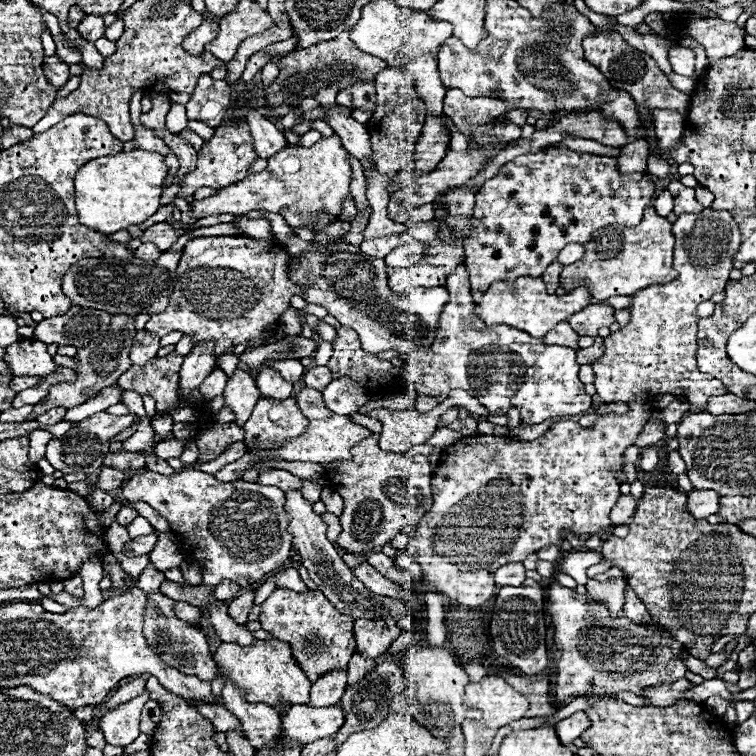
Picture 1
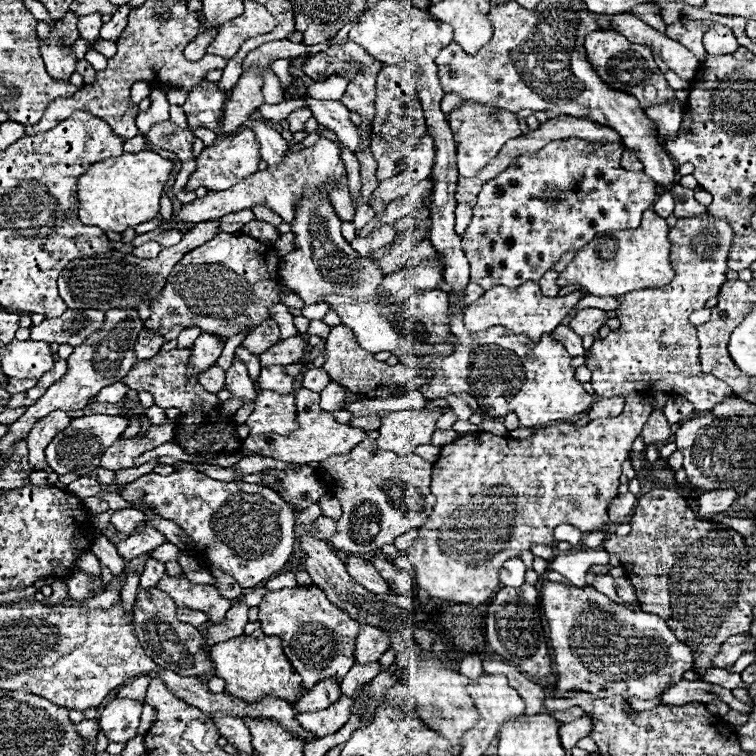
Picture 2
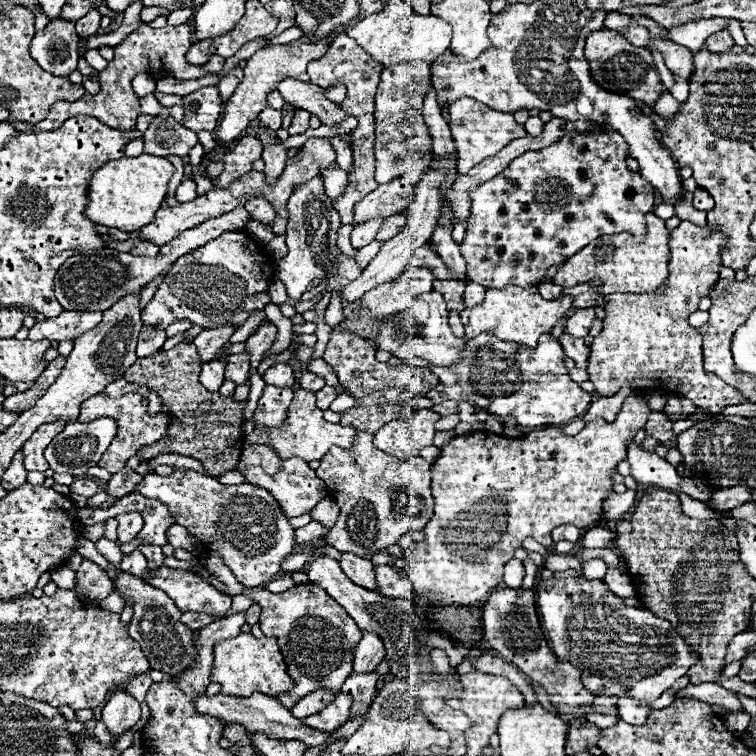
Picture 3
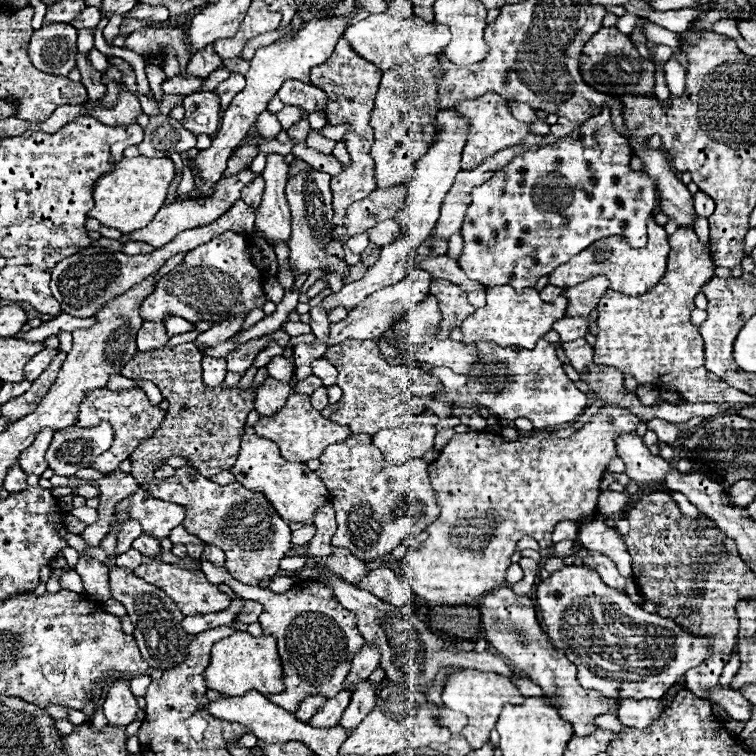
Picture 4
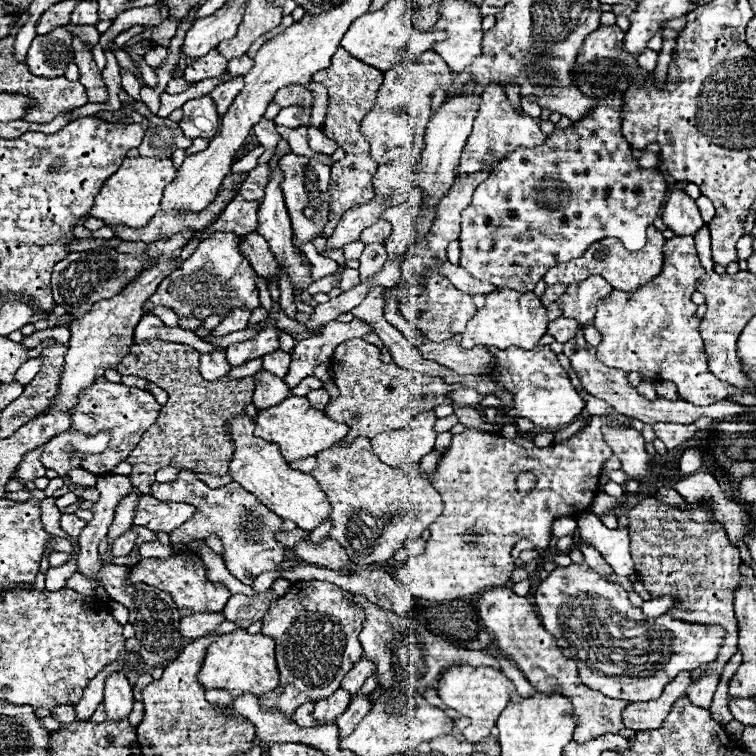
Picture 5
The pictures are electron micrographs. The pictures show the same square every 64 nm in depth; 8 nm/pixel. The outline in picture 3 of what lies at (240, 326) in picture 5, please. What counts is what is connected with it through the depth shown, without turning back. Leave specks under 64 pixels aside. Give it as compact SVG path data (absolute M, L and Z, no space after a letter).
M220 326L218 330L202 330L192 342L198 348L200 360L208 362L214 358L214 354L230 340L230 336L234 334L234 326Z

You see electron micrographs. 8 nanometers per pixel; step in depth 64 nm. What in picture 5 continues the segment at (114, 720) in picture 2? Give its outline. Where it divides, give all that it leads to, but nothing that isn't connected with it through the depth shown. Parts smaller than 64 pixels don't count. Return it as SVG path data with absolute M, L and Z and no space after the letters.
M114 672L104 682L104 706L110 720L122 720L132 710L132 688L122 672Z

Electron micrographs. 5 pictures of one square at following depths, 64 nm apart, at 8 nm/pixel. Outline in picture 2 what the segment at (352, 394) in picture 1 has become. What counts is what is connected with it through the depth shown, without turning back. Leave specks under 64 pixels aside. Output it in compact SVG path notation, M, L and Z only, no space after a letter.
M330 382L322 392L320 392L320 406L322 410L328 410L328 412L338 412L342 410L340 404L342 400L346 398L348 392L344 392L336 382Z

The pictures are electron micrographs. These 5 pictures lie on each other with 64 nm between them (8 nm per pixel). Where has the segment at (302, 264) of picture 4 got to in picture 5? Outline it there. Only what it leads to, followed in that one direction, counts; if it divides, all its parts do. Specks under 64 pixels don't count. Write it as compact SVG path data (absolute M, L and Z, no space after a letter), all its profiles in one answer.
M288 152L280 158L280 168L284 172L282 192L288 214L292 218L292 232L294 232L294 246L300 248L304 242L312 242L312 238L320 236L320 230L328 222L328 180L330 180L330 166L326 164L310 164L306 156L298 156Z

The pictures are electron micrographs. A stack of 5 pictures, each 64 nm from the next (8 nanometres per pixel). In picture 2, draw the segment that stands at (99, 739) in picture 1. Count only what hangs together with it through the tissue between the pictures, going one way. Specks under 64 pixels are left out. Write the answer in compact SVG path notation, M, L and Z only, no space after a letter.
M84 720L76 724L78 733L90 743L96 743L100 730L99 722L96 720Z

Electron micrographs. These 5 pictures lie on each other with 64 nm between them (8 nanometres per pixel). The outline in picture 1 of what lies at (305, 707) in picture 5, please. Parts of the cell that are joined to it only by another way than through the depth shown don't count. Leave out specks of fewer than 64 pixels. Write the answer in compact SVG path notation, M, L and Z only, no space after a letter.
M334 670L334 672L324 674L312 684L308 706L324 708L324 706L338 704L344 694L344 686L346 686L346 672Z

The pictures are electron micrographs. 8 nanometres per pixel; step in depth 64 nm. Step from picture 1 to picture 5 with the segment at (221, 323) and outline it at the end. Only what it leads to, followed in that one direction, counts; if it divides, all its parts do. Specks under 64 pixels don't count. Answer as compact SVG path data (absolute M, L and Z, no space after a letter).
M216 232L202 240L194 254L162 282L156 294L146 302L146 308L162 304L186 318L208 318L212 314L226 316L232 308L240 306L258 308L260 300L254 276L250 262L238 248L238 236L234 232Z

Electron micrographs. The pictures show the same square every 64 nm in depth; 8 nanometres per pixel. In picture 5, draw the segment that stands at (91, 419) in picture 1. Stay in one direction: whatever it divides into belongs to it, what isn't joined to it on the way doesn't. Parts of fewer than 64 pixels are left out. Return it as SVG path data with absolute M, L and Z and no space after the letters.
M62 432L54 436L50 442L46 442L40 462L56 470L60 476L64 476L68 470L78 468L84 454L100 454L108 448L110 436L108 432L100 432L96 436L84 436L80 432Z

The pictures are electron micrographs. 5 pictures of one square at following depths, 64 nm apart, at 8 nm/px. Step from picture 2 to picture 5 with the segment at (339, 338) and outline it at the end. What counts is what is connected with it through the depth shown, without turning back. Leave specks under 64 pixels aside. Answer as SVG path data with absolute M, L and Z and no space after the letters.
M364 340L342 342L332 356L334 386L340 390L336 400L324 408L326 416L342 422L350 428L346 438L336 442L336 446L348 446L360 436L374 438L376 434L388 430L400 430L410 424L410 420L422 412L434 410L438 404L452 404L448 392L460 388L460 384L446 384L440 376L426 376L414 370L406 370L392 364L386 364L378 356L378 348Z

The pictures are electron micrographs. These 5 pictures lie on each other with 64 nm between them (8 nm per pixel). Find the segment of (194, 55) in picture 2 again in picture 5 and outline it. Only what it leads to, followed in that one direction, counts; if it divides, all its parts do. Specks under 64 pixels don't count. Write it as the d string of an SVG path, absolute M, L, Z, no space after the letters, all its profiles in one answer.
M210 50L204 58L198 58L192 64L188 64L182 78L190 84L196 84L200 80L216 78L216 76L226 74L226 72L228 72L228 62L218 54L218 50Z

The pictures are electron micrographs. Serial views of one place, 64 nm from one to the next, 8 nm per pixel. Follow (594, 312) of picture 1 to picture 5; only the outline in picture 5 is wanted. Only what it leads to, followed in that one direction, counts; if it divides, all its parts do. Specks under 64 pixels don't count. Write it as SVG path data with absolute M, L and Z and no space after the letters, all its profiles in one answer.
M560 316L556 322L552 322L552 326L548 326L548 334L554 336L556 342L564 344L564 342L568 342L570 338L576 336L576 330L578 330L578 328L580 328L580 324L578 324L576 320Z

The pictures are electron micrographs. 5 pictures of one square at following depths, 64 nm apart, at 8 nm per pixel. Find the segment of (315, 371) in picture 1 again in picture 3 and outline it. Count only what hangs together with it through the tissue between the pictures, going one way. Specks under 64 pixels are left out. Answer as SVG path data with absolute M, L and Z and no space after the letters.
M306 372L306 374L302 374L302 376L300 376L300 388L302 388L302 390L316 392L316 390L324 388L324 384L326 384L326 382L324 382L320 376L312 374L312 372Z

